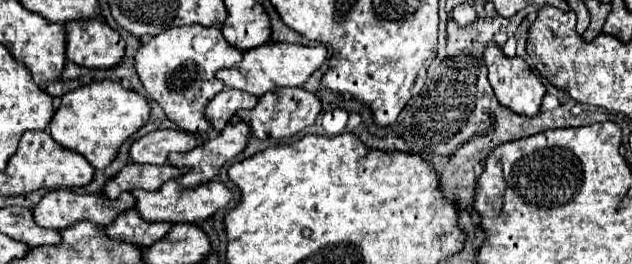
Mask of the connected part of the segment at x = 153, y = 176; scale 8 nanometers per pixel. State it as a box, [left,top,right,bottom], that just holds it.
[103,164,185,200]

